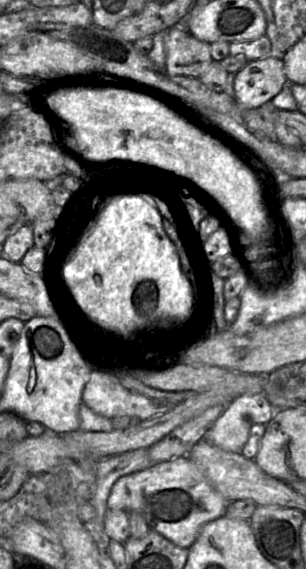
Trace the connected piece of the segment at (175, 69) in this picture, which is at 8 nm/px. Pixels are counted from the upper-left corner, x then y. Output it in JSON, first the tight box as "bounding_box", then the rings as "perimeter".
{"bounding_box":[165,21,211,78],"perimeter":[[[185,21],[165,33],[165,71],[171,76],[200,78],[211,66],[211,45],[193,37]]]}

